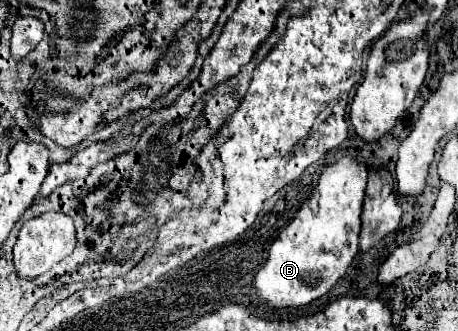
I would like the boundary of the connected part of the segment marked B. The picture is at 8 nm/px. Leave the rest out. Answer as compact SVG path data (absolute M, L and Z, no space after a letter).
M345 157L331 165L327 165L321 175L315 191L309 199L303 201L295 217L287 227L281 229L277 239L269 249L269 259L263 269L255 275L253 287L257 289L261 301L273 305L275 309L281 307L301 307L319 297L323 297L327 287L337 283L337 271L347 271L355 253L359 251L359 231L361 231L361 209L367 185L367 165L361 157Z

